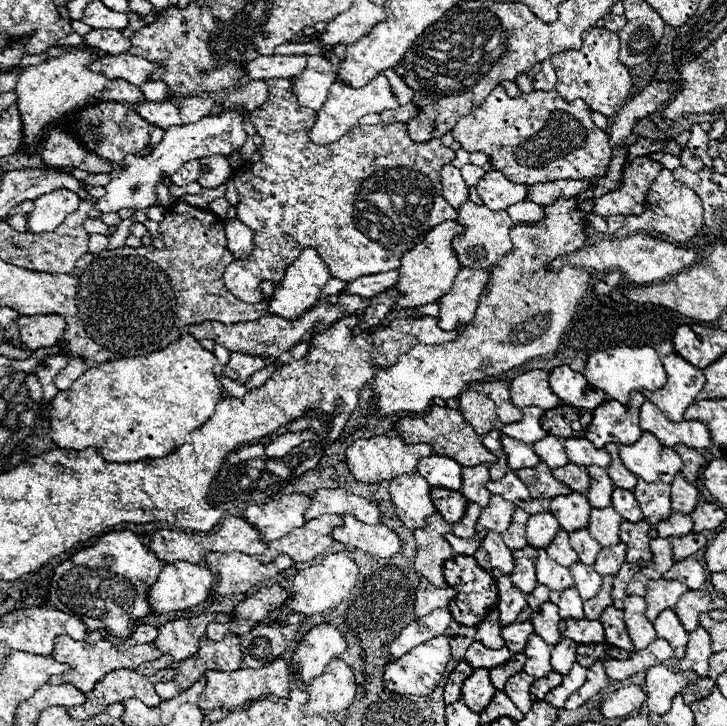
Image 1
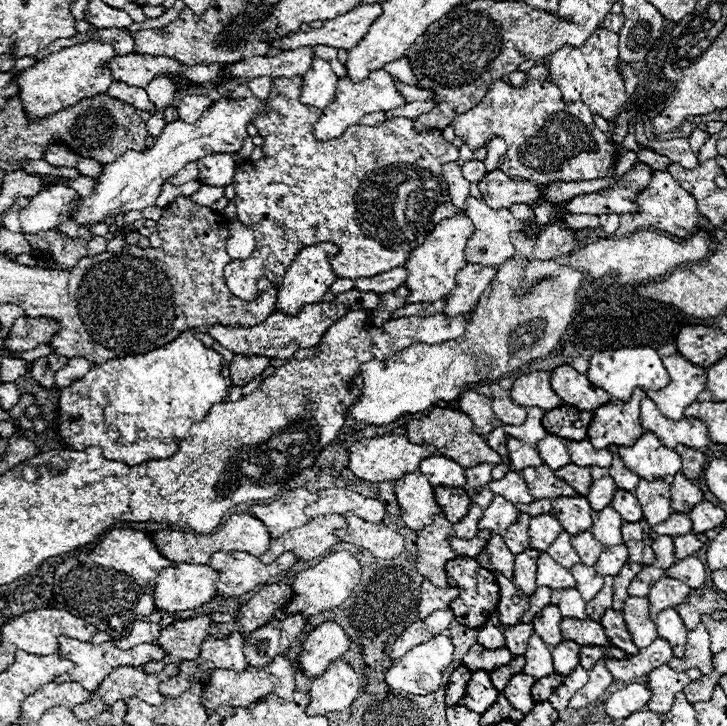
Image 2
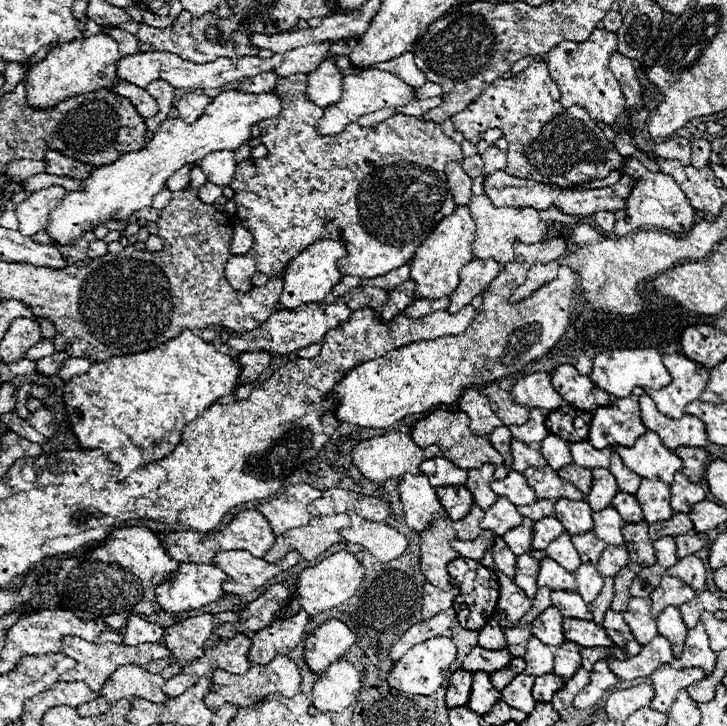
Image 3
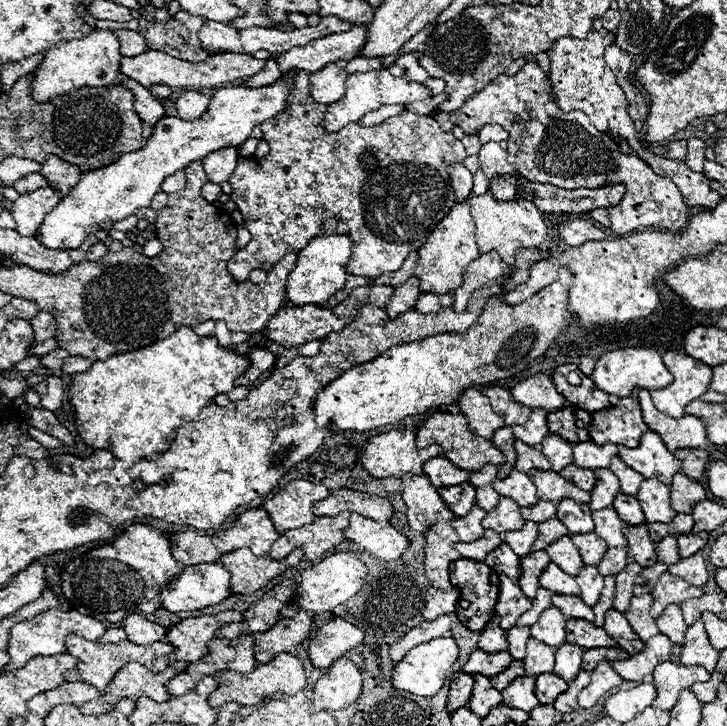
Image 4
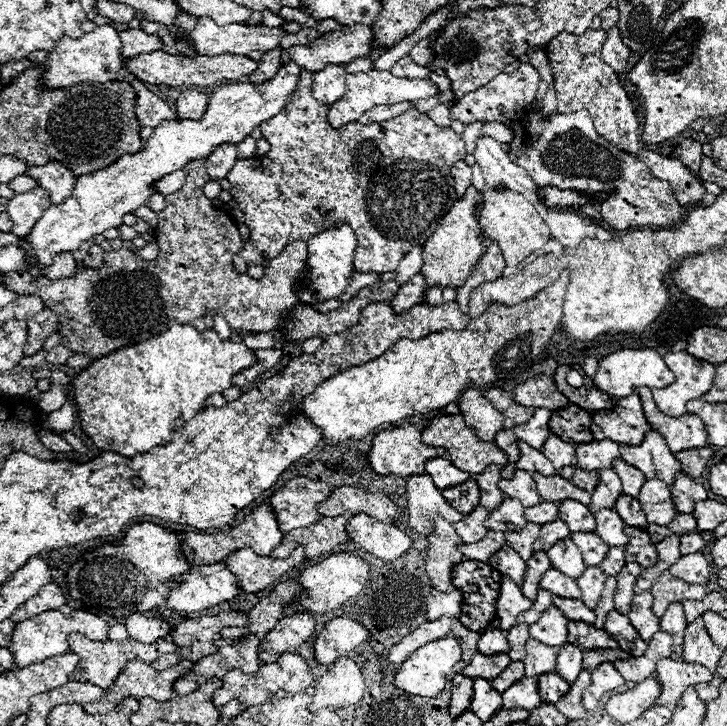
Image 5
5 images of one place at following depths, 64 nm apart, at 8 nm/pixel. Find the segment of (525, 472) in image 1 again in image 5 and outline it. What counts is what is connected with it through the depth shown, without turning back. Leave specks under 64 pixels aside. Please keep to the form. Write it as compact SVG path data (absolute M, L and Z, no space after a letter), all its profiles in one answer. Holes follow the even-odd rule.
M540 472L532 474L538 494L542 500L550 500L550 502L562 502L566 500L566 496L570 496L572 500L582 500L582 504L590 504L590 494L586 490L580 490L578 486L574 486L570 480L562 478L562 476L544 476Z

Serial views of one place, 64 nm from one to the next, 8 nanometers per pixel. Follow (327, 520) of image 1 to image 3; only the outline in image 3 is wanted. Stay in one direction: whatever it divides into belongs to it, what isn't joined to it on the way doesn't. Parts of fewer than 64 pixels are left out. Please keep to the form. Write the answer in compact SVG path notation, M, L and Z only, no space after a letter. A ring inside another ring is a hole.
M348 514L316 516L310 524L292 528L276 538L274 546L266 552L266 562L278 562L278 558L296 550L304 560L316 560L324 550L340 542L340 528L348 528Z

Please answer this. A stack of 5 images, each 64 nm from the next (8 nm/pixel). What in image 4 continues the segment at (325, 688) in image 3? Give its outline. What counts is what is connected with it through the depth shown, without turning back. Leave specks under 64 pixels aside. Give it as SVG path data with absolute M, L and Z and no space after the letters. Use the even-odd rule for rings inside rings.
M348 658L336 660L314 686L314 700L310 710L344 710L352 706L362 690L360 670Z

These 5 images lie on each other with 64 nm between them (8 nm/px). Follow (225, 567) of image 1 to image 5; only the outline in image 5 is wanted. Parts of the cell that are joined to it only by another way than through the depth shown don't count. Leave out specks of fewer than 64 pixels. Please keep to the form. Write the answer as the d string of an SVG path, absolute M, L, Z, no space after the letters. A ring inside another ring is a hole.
M298 546L286 560L272 558L272 556L258 556L250 548L242 548L230 554L228 558L224 558L224 566L234 572L242 592L254 594L272 586L278 576L292 570L304 558L306 556L302 546Z

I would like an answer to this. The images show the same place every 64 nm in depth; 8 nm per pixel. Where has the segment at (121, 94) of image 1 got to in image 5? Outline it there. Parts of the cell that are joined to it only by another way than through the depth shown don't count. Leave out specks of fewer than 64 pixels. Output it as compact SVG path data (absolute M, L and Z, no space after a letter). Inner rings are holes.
M132 80L130 84L136 90L134 112L136 112L138 122L142 126L156 128L162 120L174 120L176 118L176 112L162 98L152 94L140 80Z

